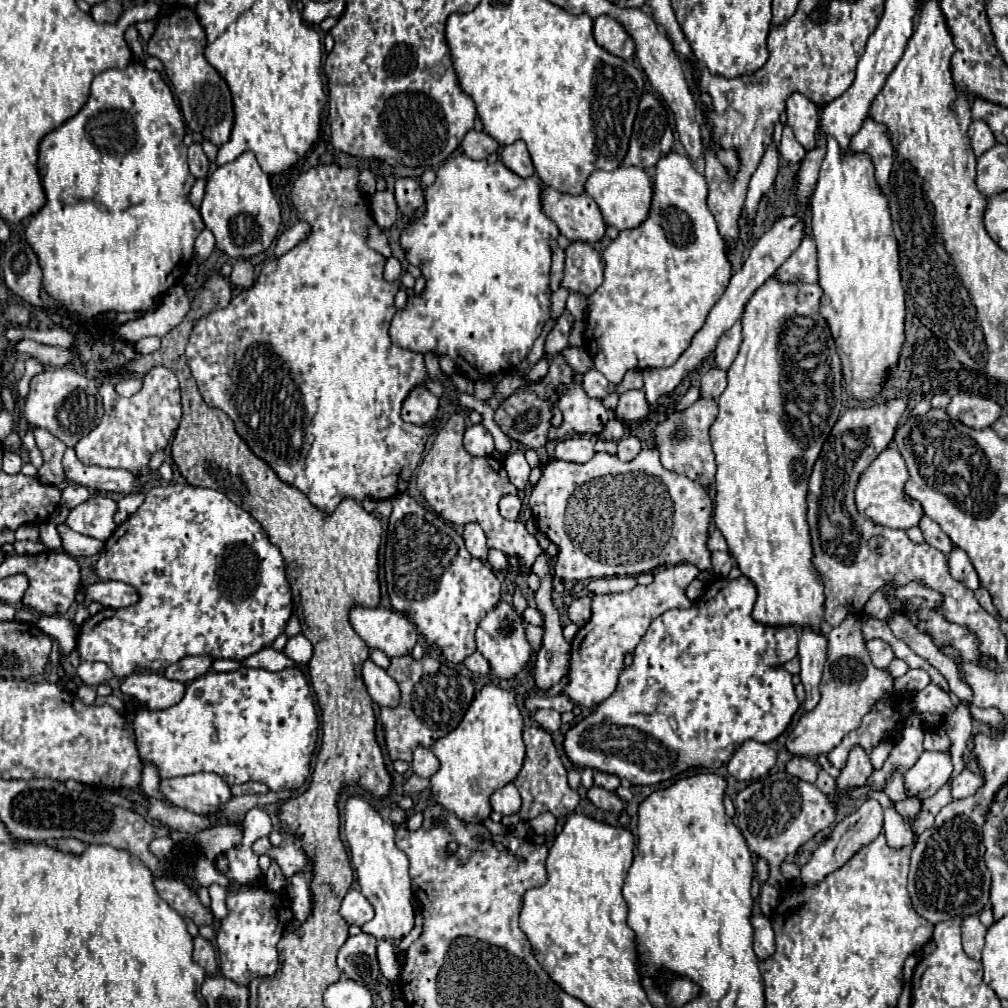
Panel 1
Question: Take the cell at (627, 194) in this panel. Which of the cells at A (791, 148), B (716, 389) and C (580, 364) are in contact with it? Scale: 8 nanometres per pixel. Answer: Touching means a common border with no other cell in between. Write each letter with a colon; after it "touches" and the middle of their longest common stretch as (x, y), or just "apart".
A: apart
B: apart
C: apart

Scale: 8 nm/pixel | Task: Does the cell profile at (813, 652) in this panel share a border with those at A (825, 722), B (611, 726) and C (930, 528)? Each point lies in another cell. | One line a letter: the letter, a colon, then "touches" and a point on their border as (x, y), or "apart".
A: touches (822, 673)
B: touches (798, 642)
C: apart

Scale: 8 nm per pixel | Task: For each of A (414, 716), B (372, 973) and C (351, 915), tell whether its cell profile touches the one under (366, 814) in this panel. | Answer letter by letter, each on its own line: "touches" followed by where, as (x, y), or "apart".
A: apart
B: touches (370, 934)
C: touches (370, 904)

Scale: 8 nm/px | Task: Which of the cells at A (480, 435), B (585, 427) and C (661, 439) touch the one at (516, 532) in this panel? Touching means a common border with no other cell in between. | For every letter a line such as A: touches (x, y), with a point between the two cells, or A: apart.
A: touches (467, 450)
B: apart
C: apart

